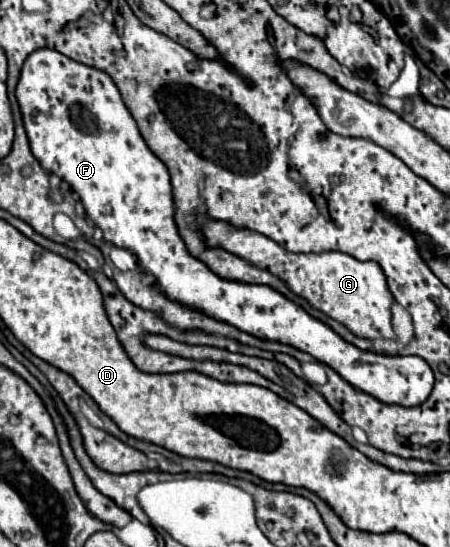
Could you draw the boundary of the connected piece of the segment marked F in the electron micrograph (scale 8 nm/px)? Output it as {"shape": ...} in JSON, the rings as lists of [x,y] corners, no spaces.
{"shape":[[[36,49],[24,61],[22,75],[16,87],[16,97],[24,117],[30,149],[34,157],[40,161],[40,165],[46,171],[58,175],[62,181],[66,181],[72,187],[72,191],[78,193],[86,209],[86,217],[96,227],[102,229],[104,241],[122,249],[130,249],[138,257],[138,263],[144,267],[144,271],[156,277],[156,283],[168,295],[168,299],[180,301],[182,305],[194,307],[196,311],[206,311],[206,315],[218,321],[226,321],[250,335],[270,339],[270,341],[280,341],[300,351],[306,351],[312,357],[316,357],[320,363],[332,367],[352,387],[372,395],[374,399],[382,403],[398,405],[398,407],[418,407],[430,397],[434,375],[430,365],[424,359],[362,351],[356,345],[344,341],[338,333],[334,333],[322,321],[310,317],[300,305],[292,303],[290,299],[286,299],[282,293],[274,291],[272,287],[222,279],[214,275],[200,259],[190,255],[174,221],[176,207],[172,197],[170,171],[146,145],[134,117],[130,115],[128,107],[124,105],[120,97],[118,87],[104,71],[72,61],[54,49]]]}

